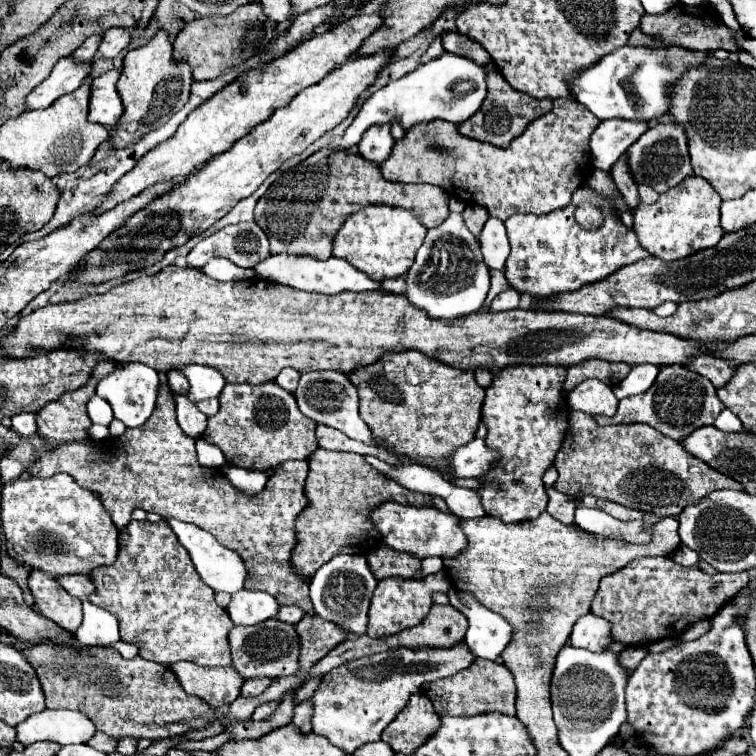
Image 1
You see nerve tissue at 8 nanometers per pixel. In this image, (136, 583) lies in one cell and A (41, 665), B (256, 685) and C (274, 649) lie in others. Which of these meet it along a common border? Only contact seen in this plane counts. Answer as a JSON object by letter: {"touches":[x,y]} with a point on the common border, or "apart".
{"A":{"touches":[153,661]},"B":"apart","C":{"touches":[228,639]}}

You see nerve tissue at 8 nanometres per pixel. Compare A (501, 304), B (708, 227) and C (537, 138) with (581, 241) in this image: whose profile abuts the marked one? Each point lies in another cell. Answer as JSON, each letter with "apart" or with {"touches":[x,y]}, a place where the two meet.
{"A":{"touches":[516,289]},"B":{"touches":[639,242]},"C":{"touches":[547,212]}}

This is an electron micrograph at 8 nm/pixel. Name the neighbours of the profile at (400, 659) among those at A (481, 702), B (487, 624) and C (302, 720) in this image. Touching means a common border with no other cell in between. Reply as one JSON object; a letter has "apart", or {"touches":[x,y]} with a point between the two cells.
{"A":{"touches":[448,677]},"B":{"touches":[470,648]},"C":{"touches":[311,714]}}

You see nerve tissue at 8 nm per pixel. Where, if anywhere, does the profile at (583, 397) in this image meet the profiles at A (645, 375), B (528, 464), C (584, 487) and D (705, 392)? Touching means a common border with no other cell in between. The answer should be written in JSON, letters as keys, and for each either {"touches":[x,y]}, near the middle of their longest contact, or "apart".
{"A":{"touches":[615,394]},"B":{"touches":[568,402]},"C":{"touches":[582,412]},"D":{"touches":[616,411]}}

